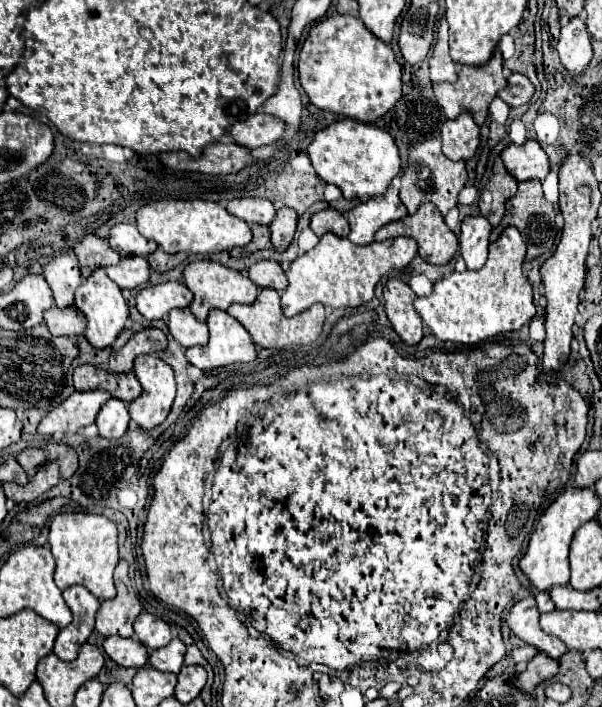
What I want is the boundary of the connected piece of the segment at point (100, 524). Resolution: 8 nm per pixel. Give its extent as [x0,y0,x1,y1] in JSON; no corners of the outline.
[49,512,119,600]

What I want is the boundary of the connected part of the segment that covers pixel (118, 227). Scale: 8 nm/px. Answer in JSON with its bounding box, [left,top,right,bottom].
[107,222,157,256]

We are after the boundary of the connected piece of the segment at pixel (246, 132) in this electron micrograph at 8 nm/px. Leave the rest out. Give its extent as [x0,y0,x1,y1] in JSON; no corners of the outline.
[229,112,285,150]

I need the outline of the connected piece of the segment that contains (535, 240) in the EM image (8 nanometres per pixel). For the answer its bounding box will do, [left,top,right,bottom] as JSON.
[491,180,557,262]

